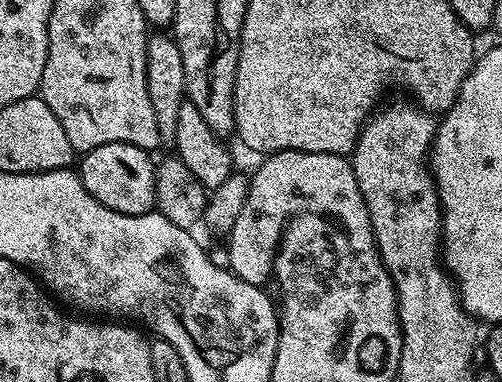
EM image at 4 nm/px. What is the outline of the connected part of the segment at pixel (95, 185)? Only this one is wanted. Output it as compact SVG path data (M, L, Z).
M126 142L103 144L88 151L79 162L79 173L87 192L107 208L124 214L148 214L156 207L155 162L150 151Z

